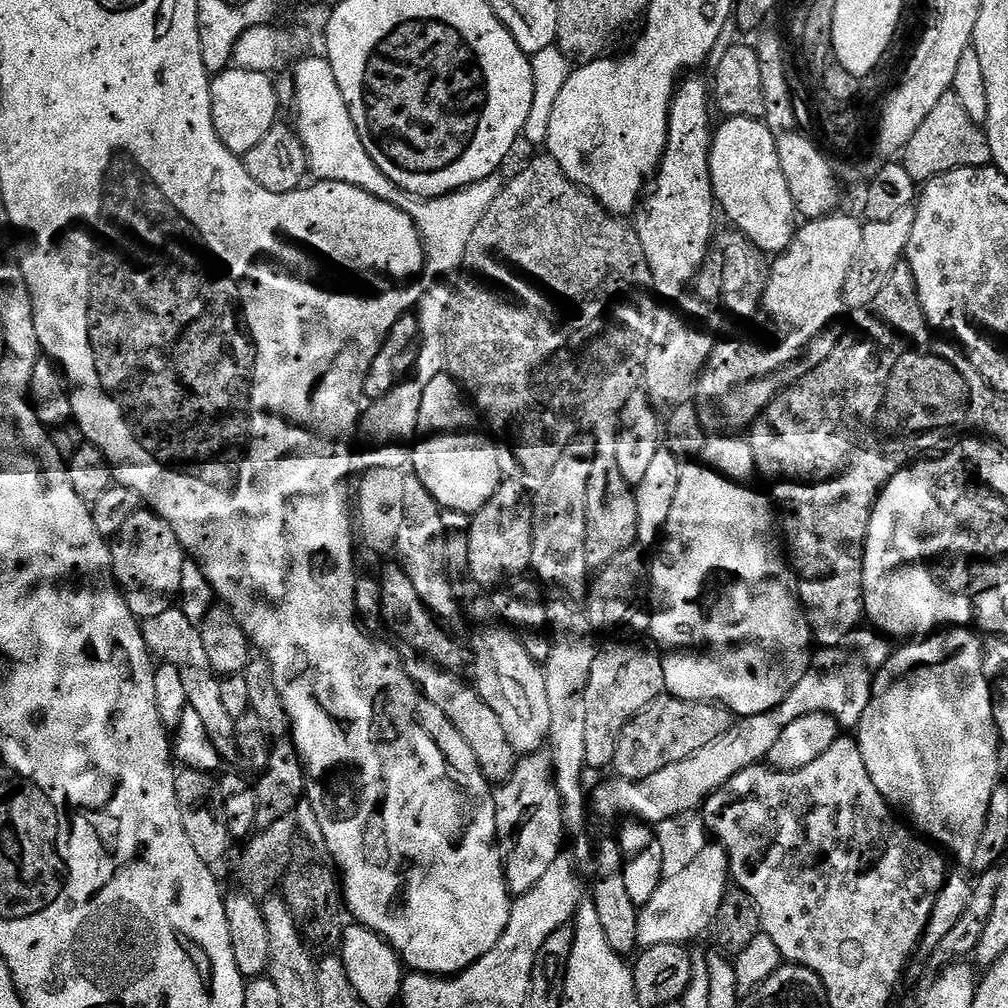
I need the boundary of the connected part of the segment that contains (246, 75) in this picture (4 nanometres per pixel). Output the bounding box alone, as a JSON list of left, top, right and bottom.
[211,66,282,158]

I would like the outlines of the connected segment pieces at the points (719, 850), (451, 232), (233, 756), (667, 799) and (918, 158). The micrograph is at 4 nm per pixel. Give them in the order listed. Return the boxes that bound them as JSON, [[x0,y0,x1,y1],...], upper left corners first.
[[638,842,730,949],[291,55,502,470],[142,606,239,762],[590,631,890,826],[902,92,992,182]]

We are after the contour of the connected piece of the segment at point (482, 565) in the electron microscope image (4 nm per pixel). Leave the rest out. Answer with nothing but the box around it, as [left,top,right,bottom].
[468,482,532,590]

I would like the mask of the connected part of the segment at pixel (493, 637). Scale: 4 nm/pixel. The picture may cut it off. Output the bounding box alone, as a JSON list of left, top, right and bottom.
[470,624,550,754]

